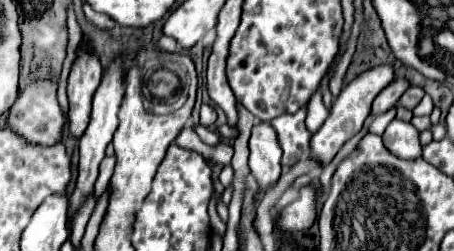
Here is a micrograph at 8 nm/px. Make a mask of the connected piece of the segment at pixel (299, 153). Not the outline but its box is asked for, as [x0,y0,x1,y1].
[270,107,312,167]

